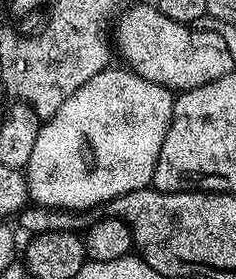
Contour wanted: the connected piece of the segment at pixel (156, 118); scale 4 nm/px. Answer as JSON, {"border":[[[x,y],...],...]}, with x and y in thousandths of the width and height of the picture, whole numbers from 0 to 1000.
{"border":[[[458,240],[390,269],[356,312],[271,355],[237,412],[165,444],[136,570],[119,570],[102,609],[131,724],[220,746],[364,749],[432,735],[542,685],[593,685],[648,652],[678,527],[695,527],[695,484],[737,409],[742,337],[547,244],[483,244]]]}

